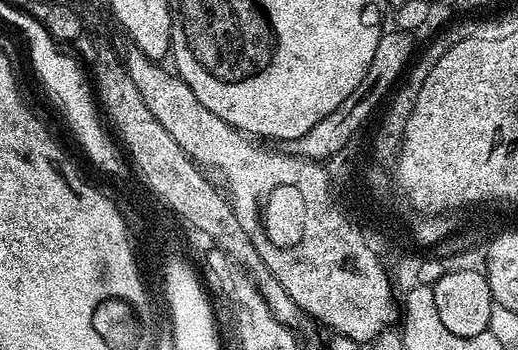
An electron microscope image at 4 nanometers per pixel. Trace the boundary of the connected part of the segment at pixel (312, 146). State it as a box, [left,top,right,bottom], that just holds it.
[289,30,415,161]

